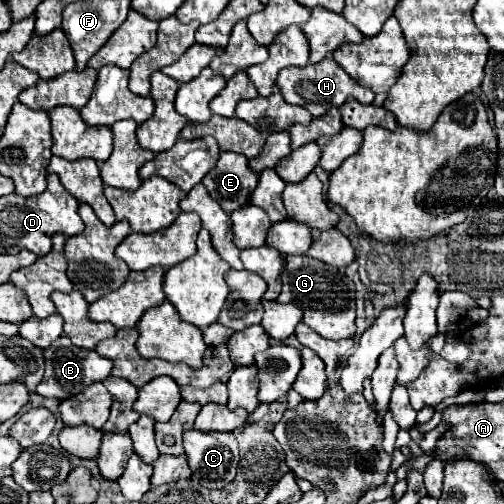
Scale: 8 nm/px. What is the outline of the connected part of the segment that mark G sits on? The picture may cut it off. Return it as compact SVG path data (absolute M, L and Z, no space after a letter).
M286 255L284 259L286 259L286 267L282 273L282 285L284 287L282 287L278 301L300 305L300 309L304 311L302 321L326 339L338 341L338 339L354 337L354 333L356 333L356 325L354 325L354 311L356 311L354 283L346 275L342 275L336 267L324 265L322 261L310 259L306 255Z

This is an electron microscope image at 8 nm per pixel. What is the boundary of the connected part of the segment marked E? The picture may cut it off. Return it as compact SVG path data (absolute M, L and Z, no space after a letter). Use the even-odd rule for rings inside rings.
M222 153L202 185L226 213L232 213L250 201L250 195L258 185L258 175L248 167L244 155Z

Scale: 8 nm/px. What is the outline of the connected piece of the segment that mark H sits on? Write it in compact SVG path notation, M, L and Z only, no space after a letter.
M324 59L320 63L310 63L306 67L286 67L278 73L276 85L288 103L308 109L314 117L324 115L332 107L340 107L348 97L356 97L360 103L366 105L374 101L372 89L356 85L356 81L352 81L352 77L348 77L348 73L344 73L344 69L340 69L340 65L336 65L334 59Z

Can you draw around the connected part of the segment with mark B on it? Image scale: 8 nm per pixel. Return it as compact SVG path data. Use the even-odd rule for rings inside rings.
M66 335L58 337L48 349L44 349L44 361L46 361L46 373L42 383L36 387L36 393L42 397L56 397L56 399L68 399L80 391L84 391L88 385L104 381L112 373L112 361L100 357L96 351L80 349L68 341Z

